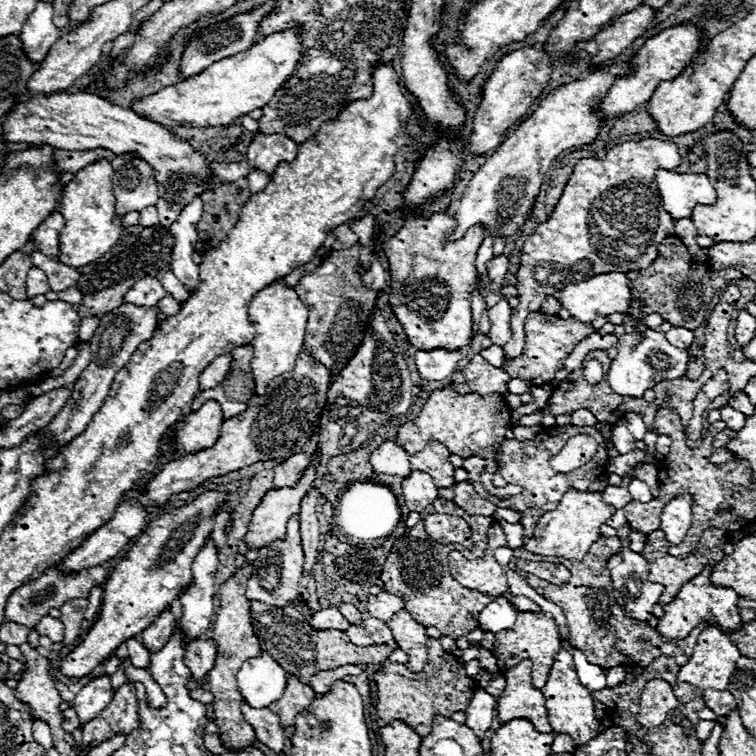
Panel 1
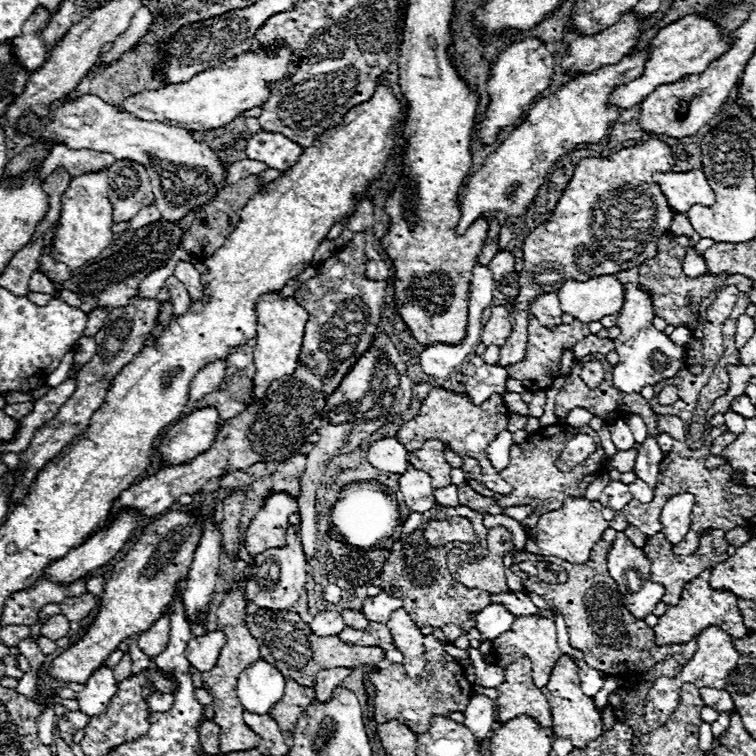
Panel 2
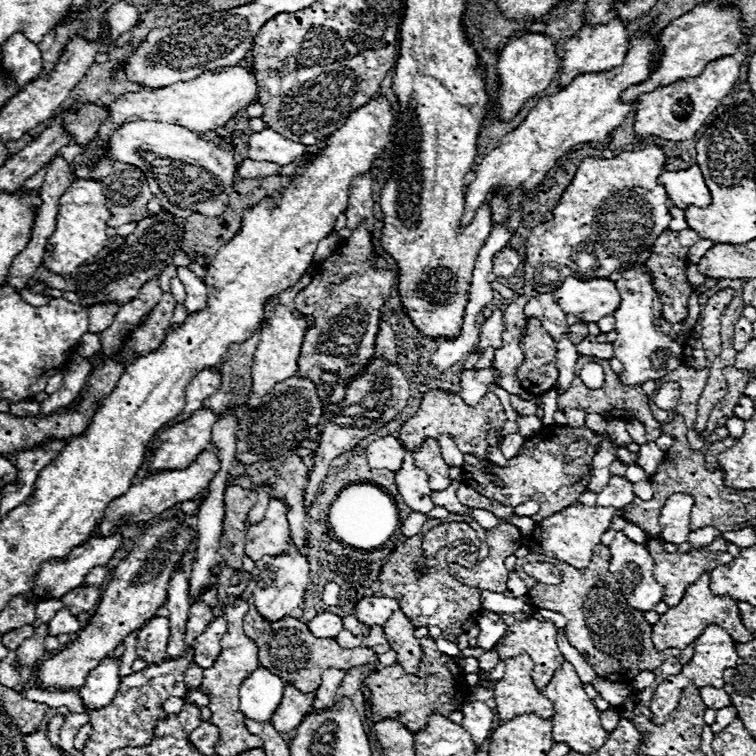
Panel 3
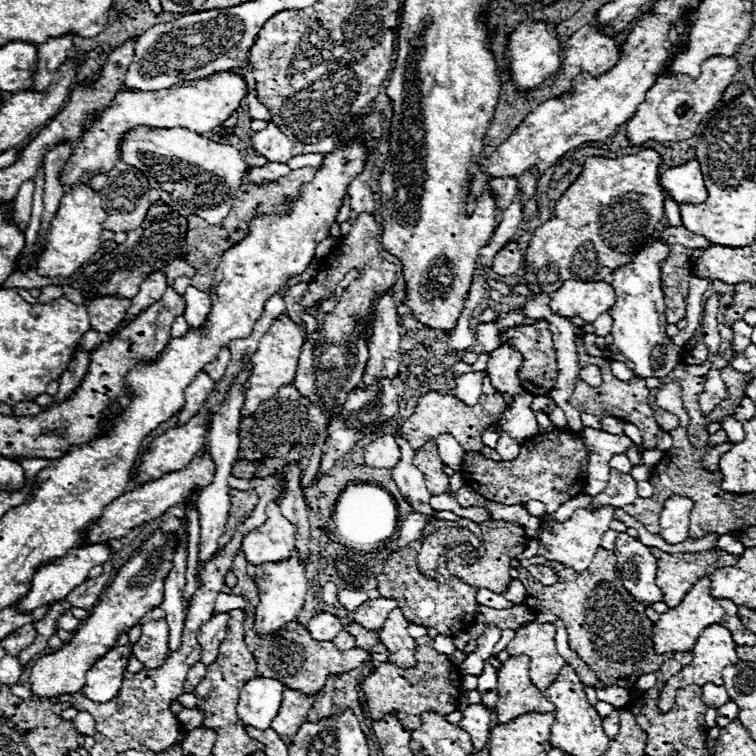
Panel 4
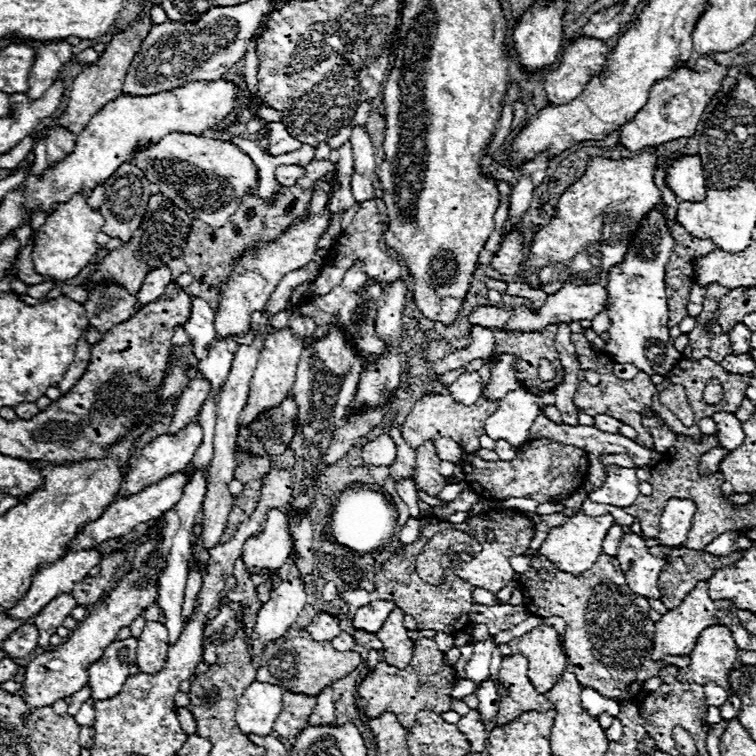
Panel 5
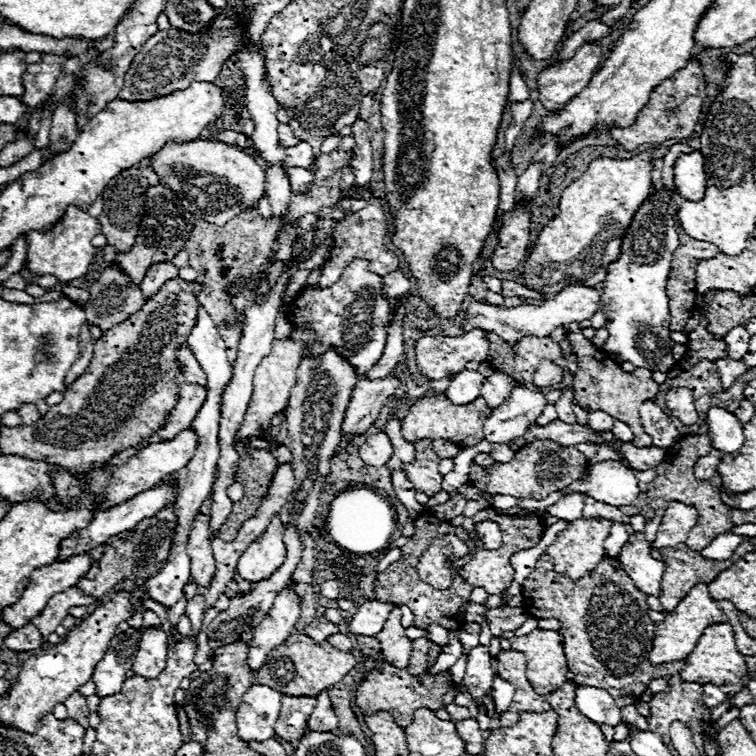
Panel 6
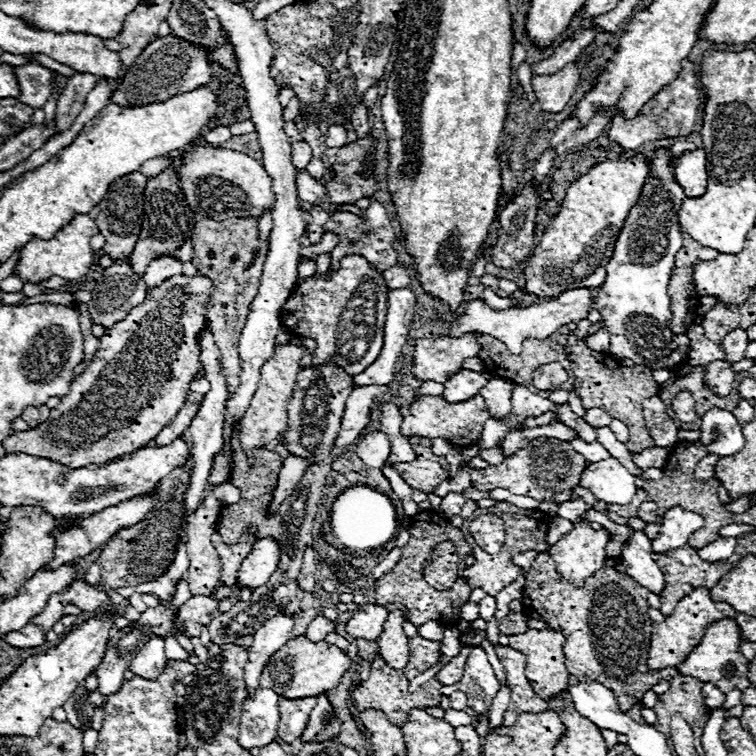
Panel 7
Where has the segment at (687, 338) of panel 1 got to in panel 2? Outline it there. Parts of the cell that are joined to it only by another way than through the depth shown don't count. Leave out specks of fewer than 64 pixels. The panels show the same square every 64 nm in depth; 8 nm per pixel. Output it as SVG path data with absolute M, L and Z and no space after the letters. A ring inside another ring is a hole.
M678 326L672 334L670 334L670 340L676 344L676 346L686 346L690 340L692 340L692 330L684 328L684 326Z

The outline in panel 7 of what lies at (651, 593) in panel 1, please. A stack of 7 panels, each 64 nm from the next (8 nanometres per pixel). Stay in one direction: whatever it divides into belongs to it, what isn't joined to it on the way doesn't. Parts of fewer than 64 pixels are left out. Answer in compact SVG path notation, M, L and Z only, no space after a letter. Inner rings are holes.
M634 530L626 546L622 548L624 572L640 582L650 592L660 594L664 590L664 574L652 560L652 544L642 530Z

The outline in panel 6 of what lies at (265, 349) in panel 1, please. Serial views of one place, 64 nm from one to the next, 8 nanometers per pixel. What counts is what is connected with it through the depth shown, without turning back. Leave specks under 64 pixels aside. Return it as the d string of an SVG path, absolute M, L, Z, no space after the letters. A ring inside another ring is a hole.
M286 338L286 340L274 340L272 342L272 352L256 368L254 394L252 394L252 400L248 404L244 422L238 428L238 438L244 444L248 444L250 438L264 436L264 432L270 428L270 420L286 408L288 398L290 398L290 390L296 384L296 370L298 370L300 360L304 358L304 352L306 352L306 344L294 342L290 338Z

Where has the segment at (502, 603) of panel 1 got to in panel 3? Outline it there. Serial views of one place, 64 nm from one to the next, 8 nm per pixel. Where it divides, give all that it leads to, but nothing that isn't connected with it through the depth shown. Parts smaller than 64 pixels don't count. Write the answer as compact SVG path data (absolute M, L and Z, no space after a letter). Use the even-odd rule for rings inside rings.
M486 612L480 614L478 618L478 628L480 628L480 636L478 640L478 648L482 648L484 652L492 650L496 646L496 642L504 636L504 632L508 630L508 626L498 618L496 612Z

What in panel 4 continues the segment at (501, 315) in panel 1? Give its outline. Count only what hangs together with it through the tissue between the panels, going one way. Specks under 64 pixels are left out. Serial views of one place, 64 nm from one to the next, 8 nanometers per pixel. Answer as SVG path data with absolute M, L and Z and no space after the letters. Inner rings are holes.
M496 322L488 324L478 324L476 326L476 342L474 346L465 351L461 360L473 364L480 354L490 354L498 348L498 328Z

